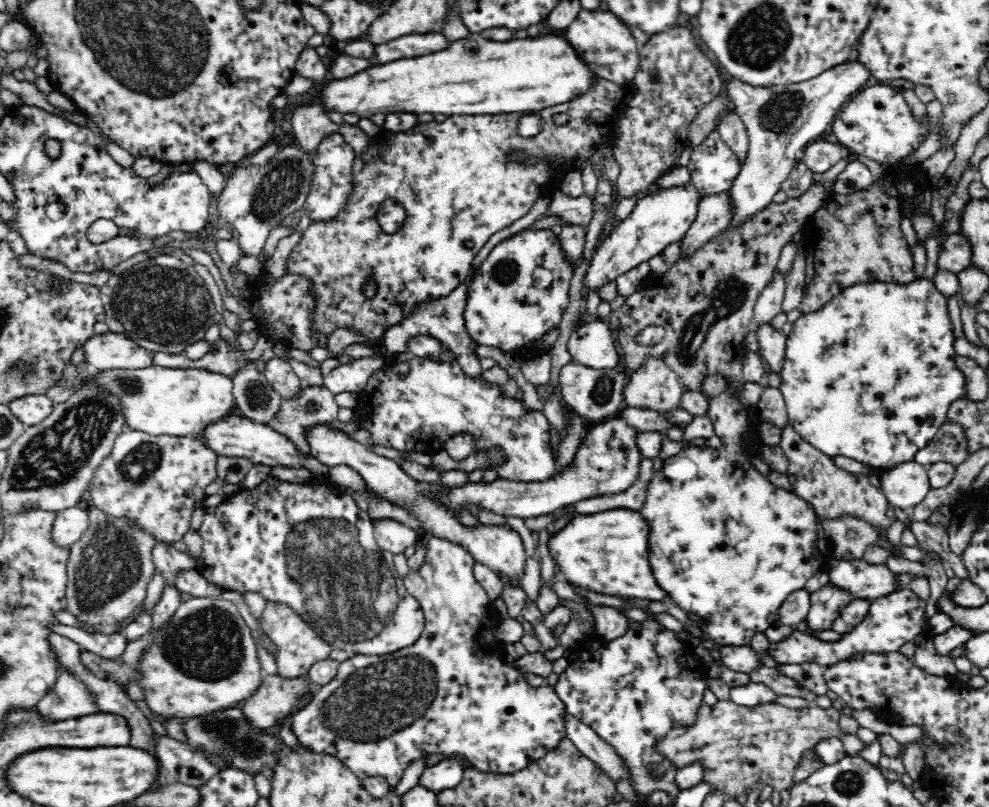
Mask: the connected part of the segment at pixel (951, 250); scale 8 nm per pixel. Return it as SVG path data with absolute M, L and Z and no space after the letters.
M952 233L944 242L940 242L937 268L958 274L970 266L972 245L970 239L962 233Z

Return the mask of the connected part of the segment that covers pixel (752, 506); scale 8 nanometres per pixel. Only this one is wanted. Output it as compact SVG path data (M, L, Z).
M712 374L707 376L705 384L701 387L700 392L709 401L710 408L706 415L711 419L714 426L715 434L722 439L722 448L713 449L706 446L690 446L686 445L678 452L676 456L672 456L667 460L663 460L664 466L659 471L653 474L648 488L646 500L643 507L638 510L642 513L642 517L648 521L650 525L650 565L656 583L669 594L669 597L674 601L673 608L680 607L689 615L691 623L696 624L707 638L711 638L715 643L723 646L744 646L750 643L752 636L763 632L770 626L778 623L778 611L782 606L782 602L798 589L805 588L805 584L816 574L823 569L826 564L831 562L831 553L829 545L823 532L822 518L812 507L812 504L800 498L794 491L786 491L782 488L775 487L767 479L766 475L758 473L752 465L752 458L759 455L761 446L761 438L759 435L759 427L754 427L748 424L748 414L746 410L742 410L740 403L740 393L742 390L732 389L730 383L724 379L724 376Z

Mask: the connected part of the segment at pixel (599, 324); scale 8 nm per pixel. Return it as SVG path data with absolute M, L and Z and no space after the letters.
M604 319L589 321L579 330L574 330L568 342L573 362L598 370L614 369L620 358L612 336Z

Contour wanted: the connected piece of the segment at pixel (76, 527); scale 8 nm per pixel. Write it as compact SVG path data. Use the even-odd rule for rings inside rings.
M78 506L66 508L56 513L52 523L51 539L58 548L70 551L73 544L80 540L80 536L86 532L88 527L88 509Z

